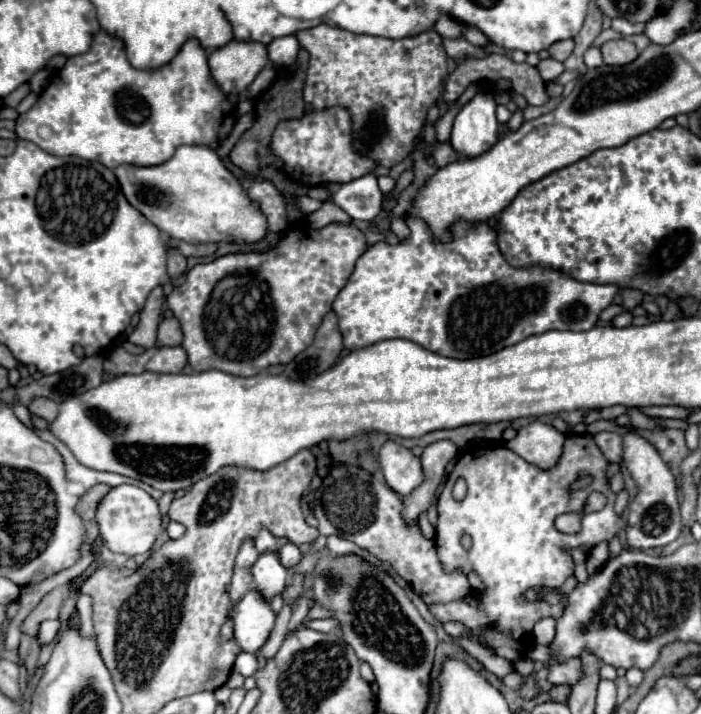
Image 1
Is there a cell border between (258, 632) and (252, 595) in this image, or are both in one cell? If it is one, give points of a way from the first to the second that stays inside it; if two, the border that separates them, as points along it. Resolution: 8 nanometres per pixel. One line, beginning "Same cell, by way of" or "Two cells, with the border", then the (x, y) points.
Same cell, by way of (253, 614)

